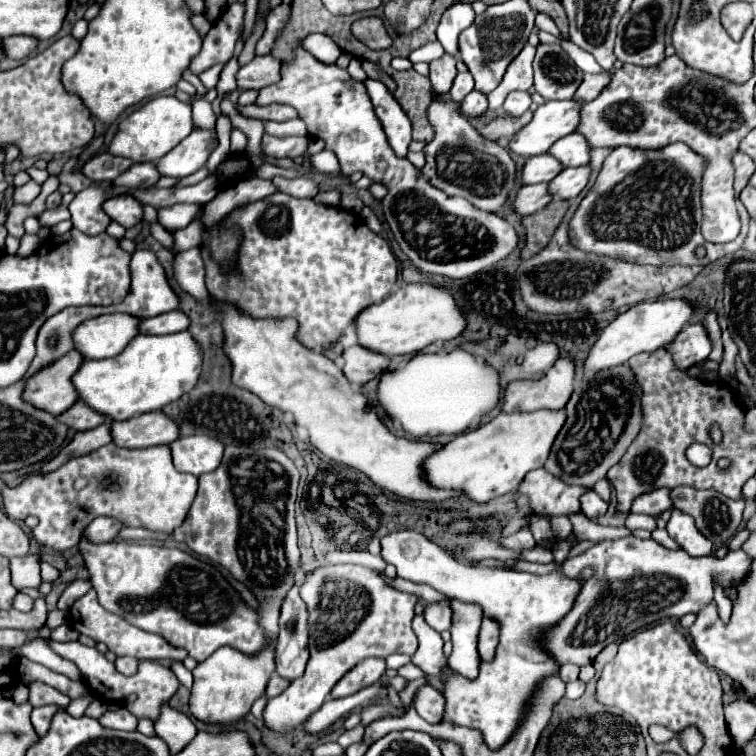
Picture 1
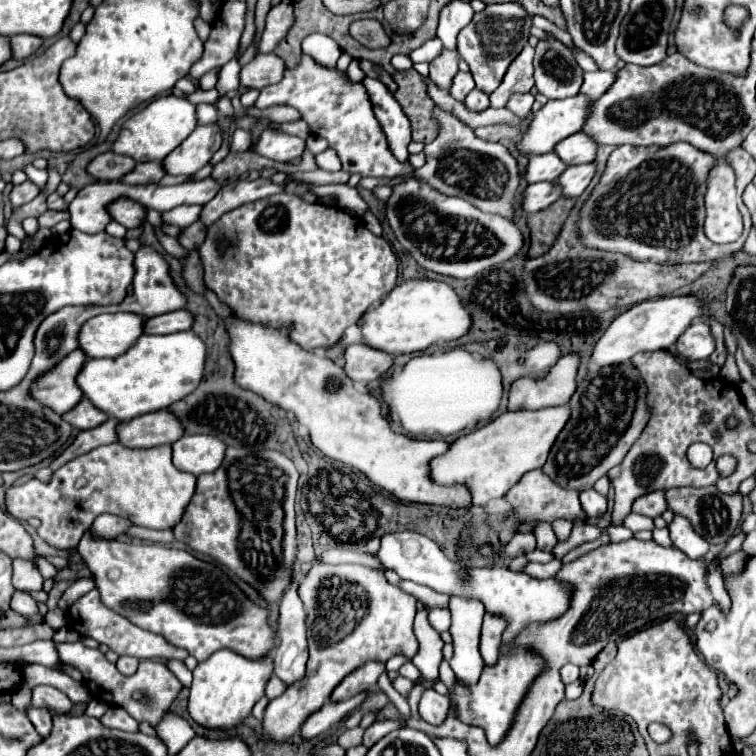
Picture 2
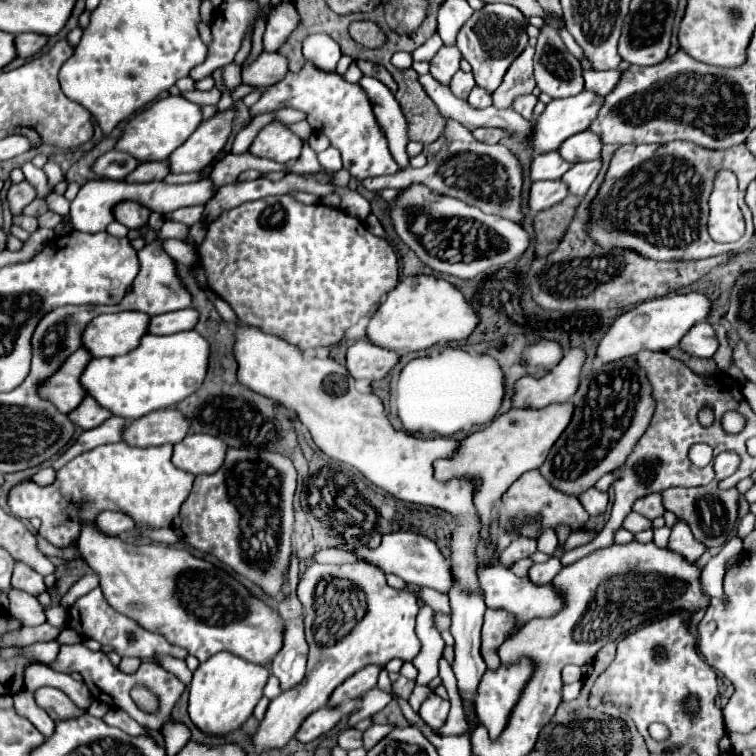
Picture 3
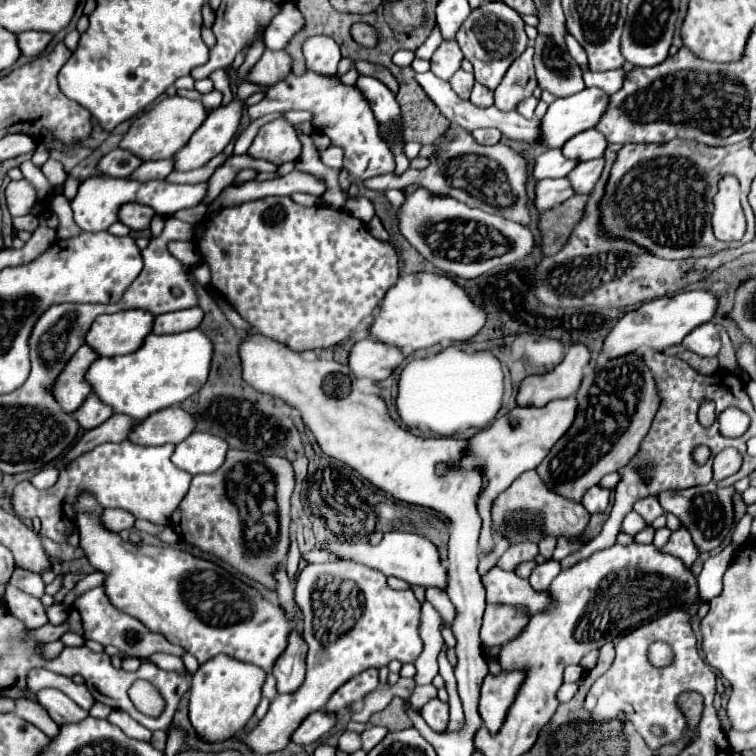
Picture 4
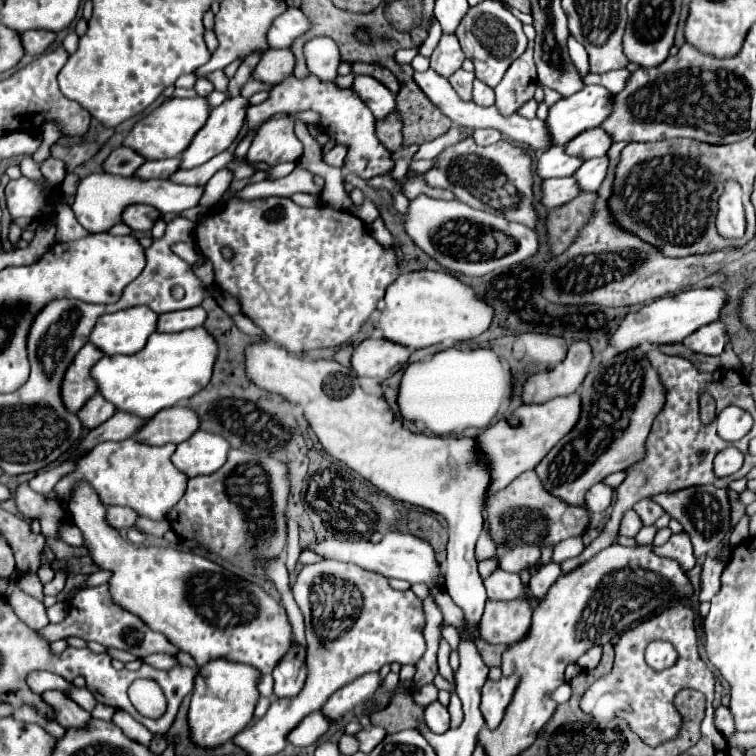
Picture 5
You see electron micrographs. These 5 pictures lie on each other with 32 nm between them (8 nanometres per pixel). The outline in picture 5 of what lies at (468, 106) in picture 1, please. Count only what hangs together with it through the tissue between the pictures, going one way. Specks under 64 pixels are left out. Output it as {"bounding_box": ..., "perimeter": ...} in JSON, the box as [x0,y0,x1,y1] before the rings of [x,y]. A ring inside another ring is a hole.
{"bounding_box":[472,80,494,106],"perimeter":[[[474,80],[474,96],[472,96],[472,100],[478,106],[494,106],[494,90],[488,88],[480,80]]]}

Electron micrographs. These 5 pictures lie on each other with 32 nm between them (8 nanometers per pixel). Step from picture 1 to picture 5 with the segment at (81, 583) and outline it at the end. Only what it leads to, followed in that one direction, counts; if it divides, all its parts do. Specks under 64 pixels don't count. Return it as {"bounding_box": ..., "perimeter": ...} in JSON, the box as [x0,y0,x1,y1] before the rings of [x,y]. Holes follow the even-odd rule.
{"bounding_box":[80,569,111,590],"perimeter":[[[99,569],[97,572],[88,576],[87,580],[80,586],[80,590],[84,586],[98,586],[107,583],[111,575],[110,571]]]}

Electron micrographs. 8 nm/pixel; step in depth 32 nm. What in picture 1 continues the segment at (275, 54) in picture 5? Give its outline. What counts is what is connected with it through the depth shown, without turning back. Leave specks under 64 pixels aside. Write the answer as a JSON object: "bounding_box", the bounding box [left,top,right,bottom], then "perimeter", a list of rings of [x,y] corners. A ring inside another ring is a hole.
{"bounding_box":[236,54,282,90],"perimeter":[[[272,54],[256,56],[252,62],[242,66],[236,74],[240,90],[260,90],[264,86],[276,84],[280,80],[282,62],[276,60]]]}

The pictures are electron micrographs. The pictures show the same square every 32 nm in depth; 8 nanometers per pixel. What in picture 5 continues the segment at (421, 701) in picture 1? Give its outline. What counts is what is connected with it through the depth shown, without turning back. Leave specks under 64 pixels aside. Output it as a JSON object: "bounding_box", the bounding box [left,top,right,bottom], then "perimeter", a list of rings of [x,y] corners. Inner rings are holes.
{"bounding_box":[426,702,450,728],"perimeter":[[[440,702],[426,706],[426,720],[428,720],[428,728],[448,728],[450,726],[448,710]]]}

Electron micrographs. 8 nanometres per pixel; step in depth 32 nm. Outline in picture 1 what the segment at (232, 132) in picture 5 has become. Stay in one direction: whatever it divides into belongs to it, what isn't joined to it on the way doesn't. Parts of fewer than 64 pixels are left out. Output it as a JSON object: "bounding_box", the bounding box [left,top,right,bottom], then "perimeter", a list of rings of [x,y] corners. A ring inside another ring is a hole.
{"bounding_box":[156,128,218,178],"perimeter":[[[196,128],[174,150],[170,150],[164,158],[160,158],[156,162],[156,168],[160,170],[162,176],[174,176],[174,178],[190,176],[206,164],[216,146],[218,146],[216,128],[212,130]]]}

